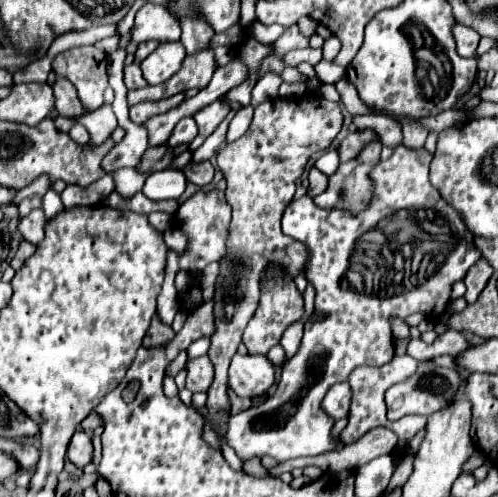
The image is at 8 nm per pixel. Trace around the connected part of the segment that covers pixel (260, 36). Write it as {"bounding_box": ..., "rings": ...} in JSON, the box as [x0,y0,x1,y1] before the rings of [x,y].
{"bounding_box":[251,22,285,44],"rings":[[[255,22],[251,25],[251,36],[262,44],[274,42],[284,31],[285,27],[279,24],[266,26],[260,22]]]}

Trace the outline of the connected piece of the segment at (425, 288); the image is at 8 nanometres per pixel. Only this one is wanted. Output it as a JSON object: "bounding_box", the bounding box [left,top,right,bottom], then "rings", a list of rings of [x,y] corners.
{"bounding_box":[227,144,481,462],"rings":[[[399,144],[395,150],[393,150],[393,156],[385,162],[377,162],[375,168],[371,170],[371,182],[373,182],[373,190],[371,190],[371,200],[369,200],[369,206],[367,210],[359,212],[357,216],[353,216],[351,212],[347,210],[323,210],[323,208],[317,208],[317,204],[313,202],[313,198],[309,196],[301,196],[297,200],[293,200],[287,208],[285,208],[285,214],[283,214],[283,220],[281,220],[281,230],[283,234],[303,242],[307,248],[309,248],[309,260],[305,264],[305,278],[313,284],[315,288],[315,312],[321,312],[323,314],[323,320],[319,324],[305,324],[305,334],[303,334],[303,340],[301,340],[301,346],[297,350],[297,354],[287,360],[283,364],[283,372],[281,372],[281,380],[277,384],[277,390],[275,394],[271,394],[263,404],[259,404],[257,408],[249,408],[245,412],[239,412],[235,416],[231,416],[229,420],[229,430],[227,430],[227,440],[229,444],[235,448],[237,456],[239,458],[251,458],[251,456],[273,456],[277,462],[285,462],[289,458],[297,458],[297,456],[319,456],[319,454],[325,454],[325,452],[331,452],[331,450],[337,450],[341,446],[339,438],[333,438],[331,436],[331,428],[333,428],[333,420],[323,412],[321,408],[321,400],[323,396],[327,394],[327,390],[337,384],[337,382],[345,382],[351,374],[353,368],[357,366],[383,366],[387,364],[391,358],[393,358],[393,338],[391,338],[391,318],[402,318],[409,314],[415,314],[415,312],[423,312],[425,316],[431,318],[433,315],[441,318],[445,308],[447,308],[447,302],[451,300],[451,286],[457,282],[457,280],[463,280],[467,270],[481,258],[479,256],[479,250],[475,248],[475,242],[473,242],[473,234],[469,232],[469,228],[465,226],[461,214],[455,210],[455,208],[449,208],[449,204],[443,200],[443,196],[439,194],[439,190],[435,190],[429,182],[429,164],[433,160],[433,154],[427,152],[425,148],[407,148],[403,144]]]}

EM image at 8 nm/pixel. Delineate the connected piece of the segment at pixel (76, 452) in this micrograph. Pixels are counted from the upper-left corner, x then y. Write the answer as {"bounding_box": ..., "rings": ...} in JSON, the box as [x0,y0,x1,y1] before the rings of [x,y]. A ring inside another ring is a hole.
{"bounding_box":[67,432,93,468],"rings":[[[75,432],[67,450],[67,458],[77,466],[83,468],[87,464],[93,462],[93,446],[91,446],[91,438],[85,432]]]}

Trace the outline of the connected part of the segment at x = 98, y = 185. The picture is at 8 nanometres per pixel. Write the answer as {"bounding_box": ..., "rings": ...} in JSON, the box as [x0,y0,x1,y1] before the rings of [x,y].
{"bounding_box":[61,174,115,208],"rings":[[[106,174],[99,180],[87,186],[87,188],[77,188],[77,186],[67,186],[65,192],[61,194],[61,200],[65,208],[75,208],[75,206],[95,206],[101,200],[105,200],[111,192],[115,190],[114,180],[111,174]]]}

